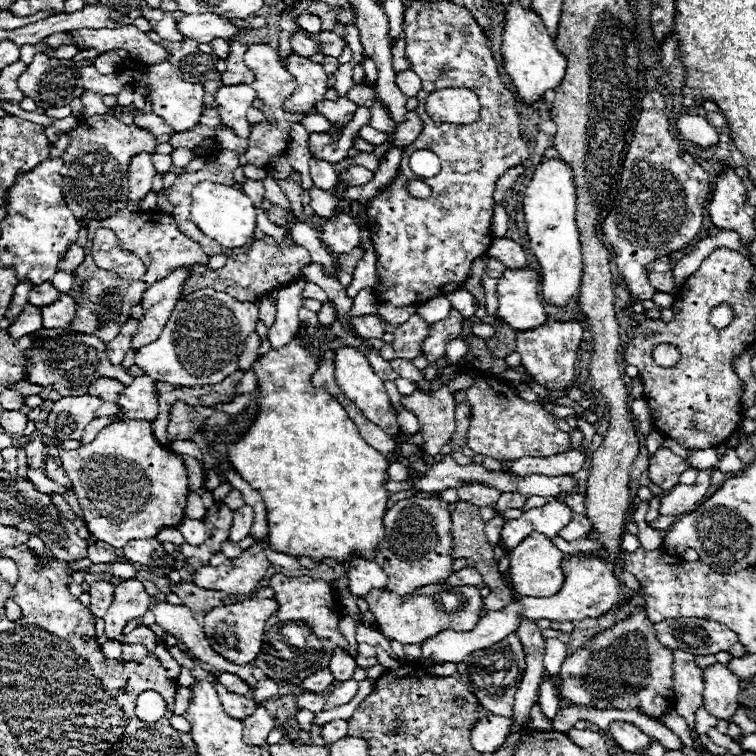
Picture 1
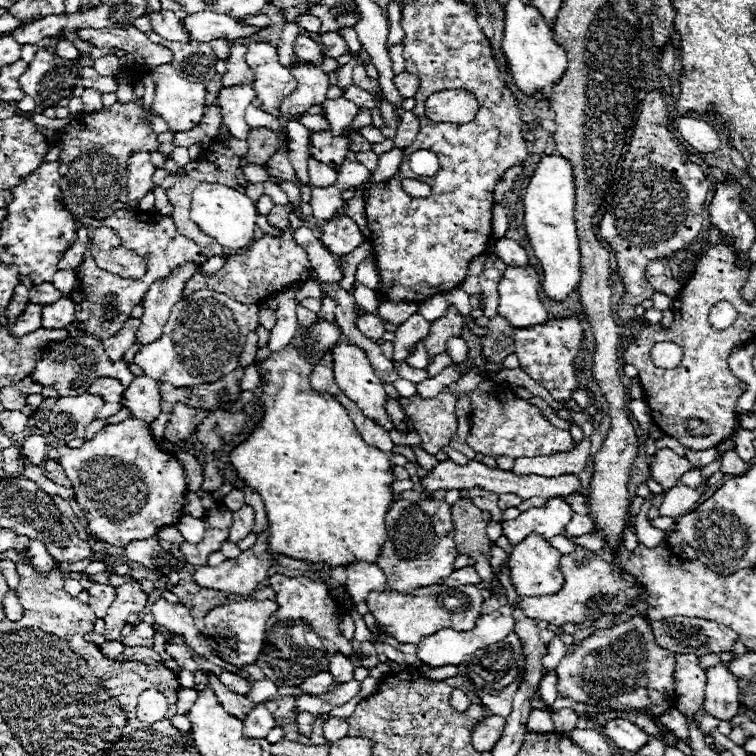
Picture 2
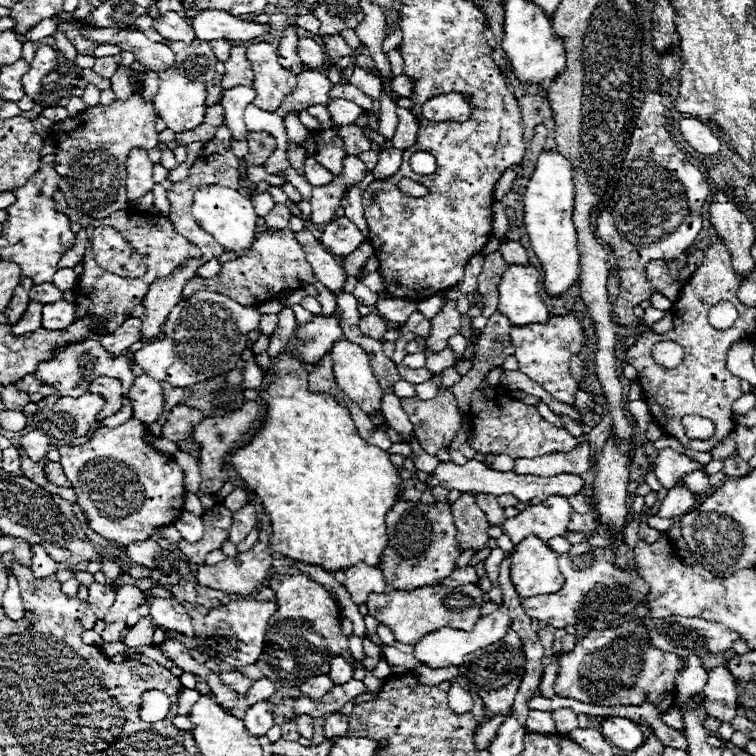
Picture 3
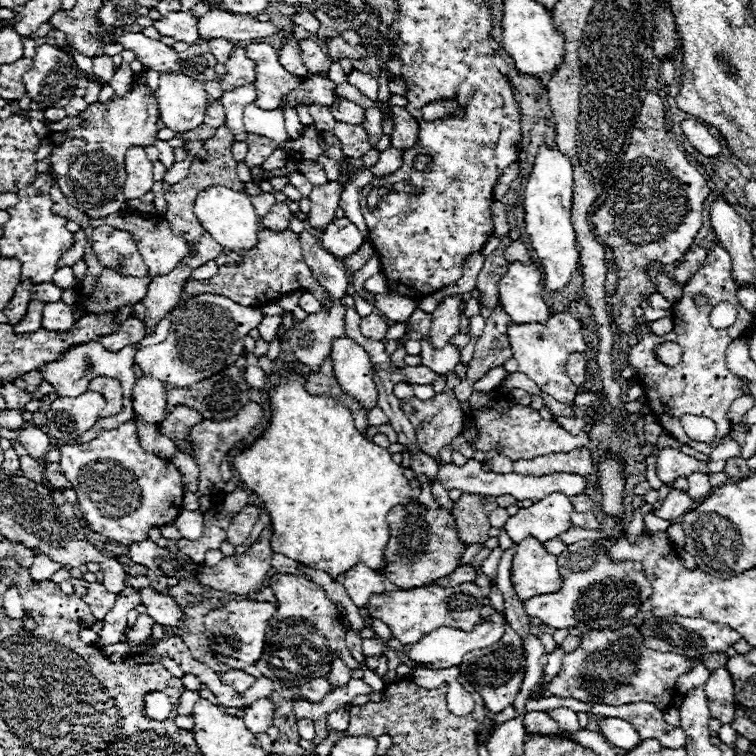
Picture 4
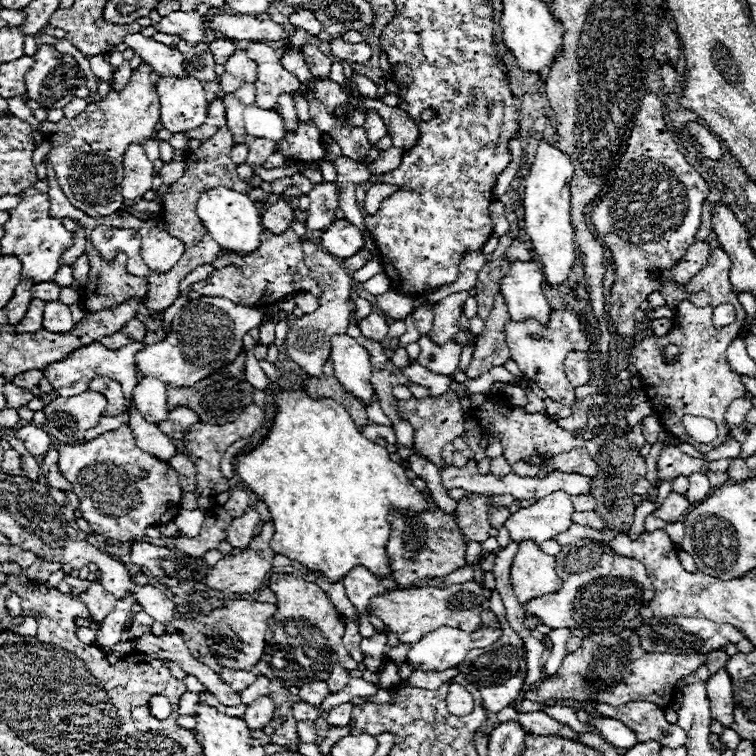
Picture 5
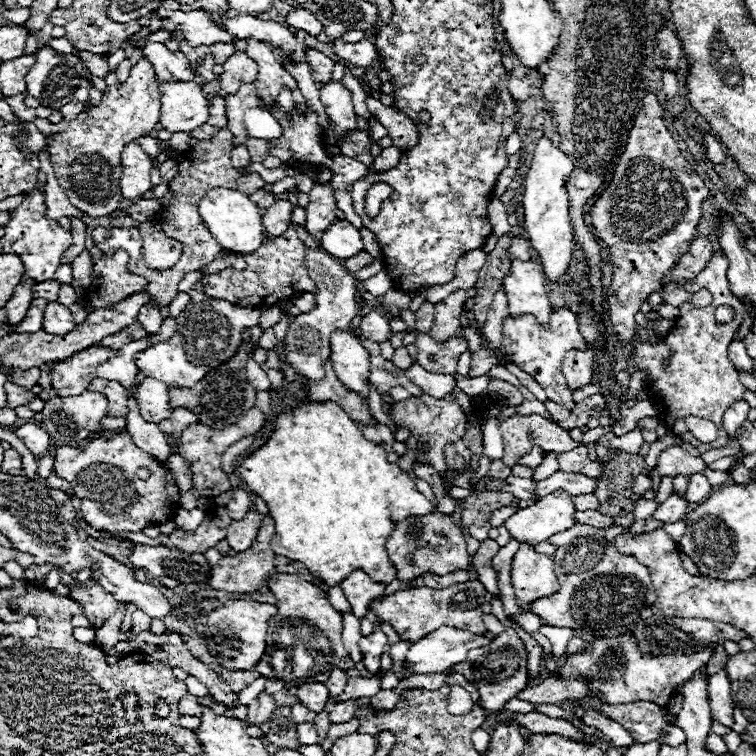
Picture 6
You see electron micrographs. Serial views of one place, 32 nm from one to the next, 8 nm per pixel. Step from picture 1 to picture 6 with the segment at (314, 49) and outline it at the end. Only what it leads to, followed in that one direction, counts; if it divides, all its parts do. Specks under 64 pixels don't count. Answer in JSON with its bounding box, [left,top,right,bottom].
[306,48,334,82]

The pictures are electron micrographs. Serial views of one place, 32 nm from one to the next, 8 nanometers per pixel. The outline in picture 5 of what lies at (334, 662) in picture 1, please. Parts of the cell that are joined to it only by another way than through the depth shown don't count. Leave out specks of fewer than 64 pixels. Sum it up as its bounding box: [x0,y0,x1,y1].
[328,662,350,692]

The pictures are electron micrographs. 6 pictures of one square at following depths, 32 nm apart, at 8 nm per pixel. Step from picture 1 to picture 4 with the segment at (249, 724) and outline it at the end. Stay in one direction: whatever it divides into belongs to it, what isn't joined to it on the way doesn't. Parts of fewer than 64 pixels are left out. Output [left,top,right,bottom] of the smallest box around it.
[244,698,274,734]

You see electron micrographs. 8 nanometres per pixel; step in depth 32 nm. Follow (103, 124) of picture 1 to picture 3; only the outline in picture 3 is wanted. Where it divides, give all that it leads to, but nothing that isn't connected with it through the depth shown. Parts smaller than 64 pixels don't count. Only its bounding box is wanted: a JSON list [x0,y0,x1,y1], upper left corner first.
[54,94,158,218]

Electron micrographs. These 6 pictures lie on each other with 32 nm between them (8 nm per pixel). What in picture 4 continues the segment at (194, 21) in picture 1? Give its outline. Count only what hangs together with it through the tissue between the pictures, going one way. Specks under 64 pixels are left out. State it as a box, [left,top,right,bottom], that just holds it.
[198,10,278,40]

